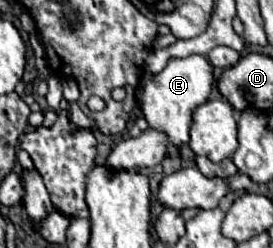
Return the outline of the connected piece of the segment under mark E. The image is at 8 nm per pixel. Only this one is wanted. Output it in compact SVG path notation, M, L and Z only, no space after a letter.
M191 55L185 59L171 59L169 65L151 81L143 81L141 103L143 117L151 129L163 131L167 137L167 157L177 157L179 149L189 143L191 113L197 105L209 99L213 89L213 65L203 55Z

